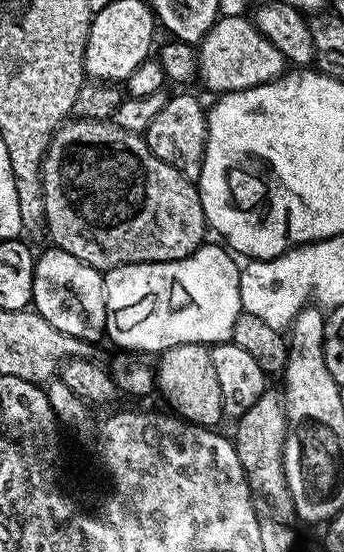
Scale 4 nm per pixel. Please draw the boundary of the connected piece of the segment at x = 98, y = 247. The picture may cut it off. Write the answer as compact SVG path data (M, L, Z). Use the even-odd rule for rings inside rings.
M67 119L46 151L42 185L46 230L53 247L70 252L103 274L122 264L151 264L191 256L207 239L208 225L197 183L156 158L139 133L120 130L110 120Z

